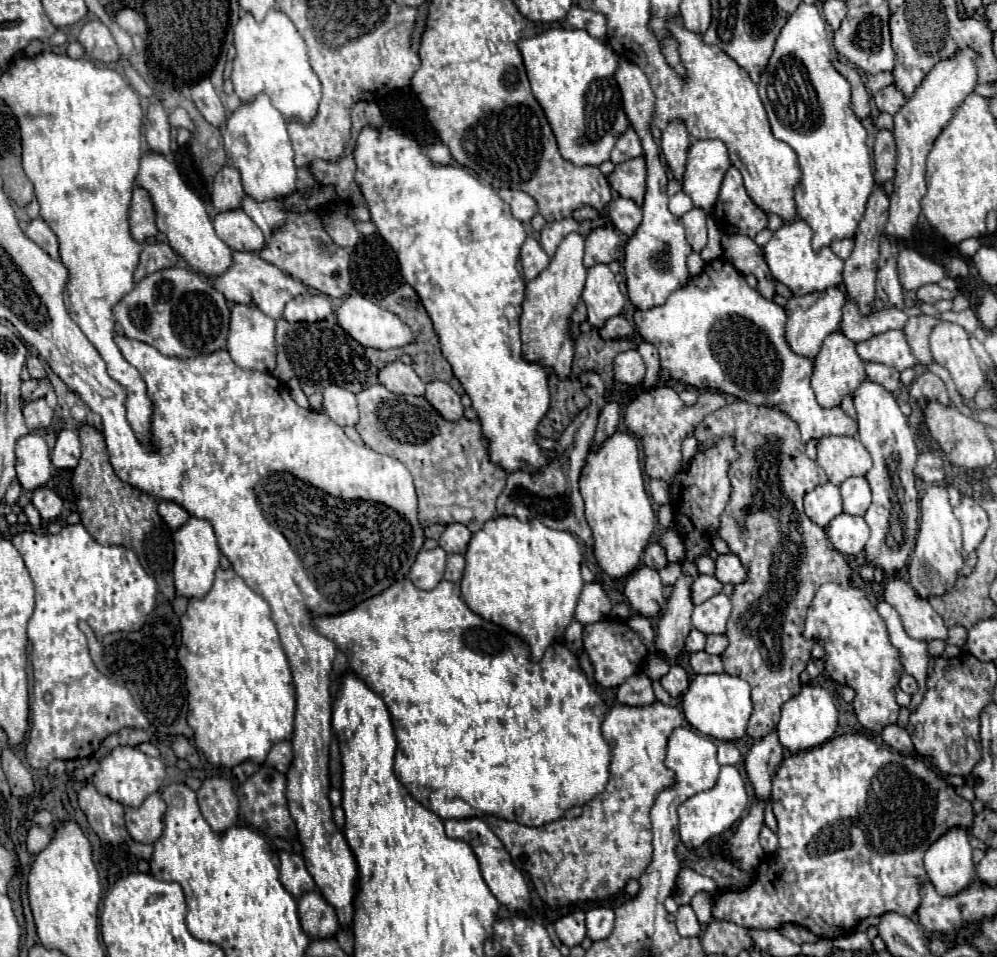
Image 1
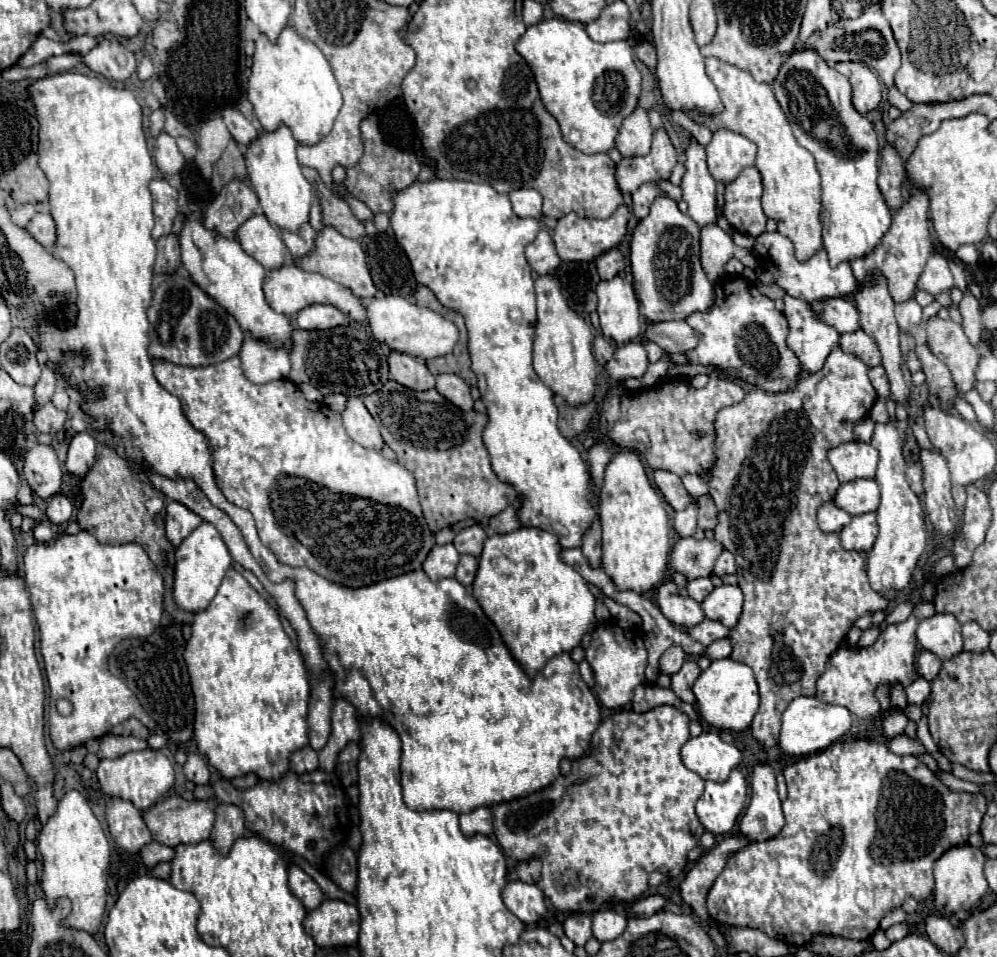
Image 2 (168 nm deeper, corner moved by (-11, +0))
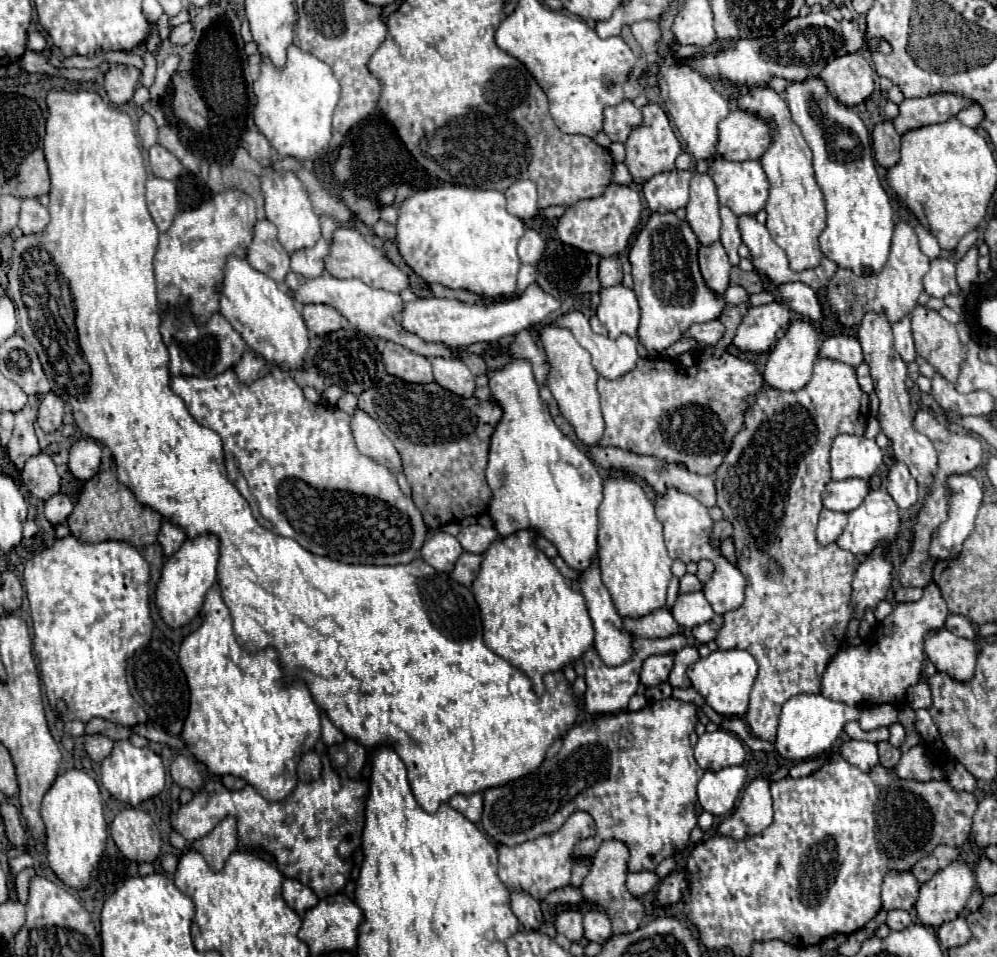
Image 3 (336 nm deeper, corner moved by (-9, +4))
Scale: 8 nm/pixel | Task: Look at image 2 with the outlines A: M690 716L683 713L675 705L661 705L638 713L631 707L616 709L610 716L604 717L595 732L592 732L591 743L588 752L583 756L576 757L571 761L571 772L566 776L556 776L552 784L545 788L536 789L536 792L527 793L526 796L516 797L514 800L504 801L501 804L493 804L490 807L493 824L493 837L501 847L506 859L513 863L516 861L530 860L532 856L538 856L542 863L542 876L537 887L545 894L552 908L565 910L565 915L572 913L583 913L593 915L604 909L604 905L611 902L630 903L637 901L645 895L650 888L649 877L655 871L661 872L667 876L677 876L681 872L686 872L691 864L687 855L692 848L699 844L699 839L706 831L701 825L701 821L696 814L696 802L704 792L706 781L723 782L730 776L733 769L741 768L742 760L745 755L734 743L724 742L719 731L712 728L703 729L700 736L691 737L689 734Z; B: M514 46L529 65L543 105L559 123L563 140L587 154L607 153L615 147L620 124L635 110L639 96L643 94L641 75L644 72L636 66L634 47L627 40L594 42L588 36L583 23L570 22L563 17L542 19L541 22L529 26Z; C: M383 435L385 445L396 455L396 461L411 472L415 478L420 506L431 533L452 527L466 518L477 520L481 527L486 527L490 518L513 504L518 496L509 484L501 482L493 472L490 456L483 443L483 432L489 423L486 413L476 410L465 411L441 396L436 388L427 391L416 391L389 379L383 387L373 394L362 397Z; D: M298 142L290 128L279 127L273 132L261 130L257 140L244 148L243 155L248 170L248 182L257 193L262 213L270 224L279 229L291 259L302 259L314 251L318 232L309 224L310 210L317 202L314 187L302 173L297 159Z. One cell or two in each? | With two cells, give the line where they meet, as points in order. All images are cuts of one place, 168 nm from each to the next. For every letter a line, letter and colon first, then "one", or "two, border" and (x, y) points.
A: two, border (691, 738), (681, 747), (680, 755), (682, 761), (706, 780)
B: one
C: one
D: two, border (308, 223), (305, 222), (296, 233), (282, 228), (279, 229)

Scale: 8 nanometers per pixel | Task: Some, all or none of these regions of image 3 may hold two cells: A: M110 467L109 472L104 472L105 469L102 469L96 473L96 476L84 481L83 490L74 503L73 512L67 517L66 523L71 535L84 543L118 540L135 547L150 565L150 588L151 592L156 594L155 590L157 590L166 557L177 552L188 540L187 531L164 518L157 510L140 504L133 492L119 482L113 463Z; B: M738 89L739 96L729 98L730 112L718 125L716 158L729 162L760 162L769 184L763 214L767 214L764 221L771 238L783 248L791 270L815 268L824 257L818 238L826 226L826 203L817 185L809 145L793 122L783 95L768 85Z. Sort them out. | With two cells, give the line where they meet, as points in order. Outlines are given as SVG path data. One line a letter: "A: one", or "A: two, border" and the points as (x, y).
A: two, border (164, 518), (157, 532), (157, 540), (162, 552), (166, 556)
B: two, border (730, 109), (739, 108), (751, 112), (769, 120), (773, 124), (772, 140), (759, 160)

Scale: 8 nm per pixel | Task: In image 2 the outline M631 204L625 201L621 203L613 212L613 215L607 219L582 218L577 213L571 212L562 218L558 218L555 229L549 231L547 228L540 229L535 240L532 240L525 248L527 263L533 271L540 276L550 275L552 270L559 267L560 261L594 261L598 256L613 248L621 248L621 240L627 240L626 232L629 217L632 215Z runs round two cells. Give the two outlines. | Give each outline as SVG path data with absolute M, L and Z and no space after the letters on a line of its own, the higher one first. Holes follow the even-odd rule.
M625 201L607 219L582 218L575 212L558 218L557 226L551 230L557 254L562 261L594 261L604 252L621 248L621 240L627 240L627 222L632 214L631 204Z
M547 228L540 229L535 240L526 246L525 256L530 268L540 276L550 275L552 270L559 267L561 261L551 231Z

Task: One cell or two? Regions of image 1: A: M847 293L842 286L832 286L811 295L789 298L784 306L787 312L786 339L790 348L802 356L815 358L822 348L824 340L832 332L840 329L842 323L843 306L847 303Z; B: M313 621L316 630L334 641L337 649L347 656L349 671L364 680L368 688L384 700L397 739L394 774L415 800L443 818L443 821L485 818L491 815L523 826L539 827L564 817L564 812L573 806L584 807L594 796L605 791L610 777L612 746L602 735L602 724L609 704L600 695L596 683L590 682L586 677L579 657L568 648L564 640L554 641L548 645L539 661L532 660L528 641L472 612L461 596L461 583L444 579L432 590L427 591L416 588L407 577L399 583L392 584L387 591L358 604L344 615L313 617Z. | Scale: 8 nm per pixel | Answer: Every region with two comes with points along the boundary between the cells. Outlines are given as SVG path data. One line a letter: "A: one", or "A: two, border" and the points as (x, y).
A: one
B: one

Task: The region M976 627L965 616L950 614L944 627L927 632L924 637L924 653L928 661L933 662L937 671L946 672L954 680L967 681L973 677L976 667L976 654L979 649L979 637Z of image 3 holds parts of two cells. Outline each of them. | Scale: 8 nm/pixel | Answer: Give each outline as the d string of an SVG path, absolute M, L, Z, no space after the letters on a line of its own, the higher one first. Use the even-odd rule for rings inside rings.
M950 614L947 617L944 628L947 628L949 632L952 632L957 637L976 642L980 640L976 631L977 628L965 616Z
M944 627L931 630L924 637L927 660L954 680L967 681L973 677L978 649L978 642L957 637Z

